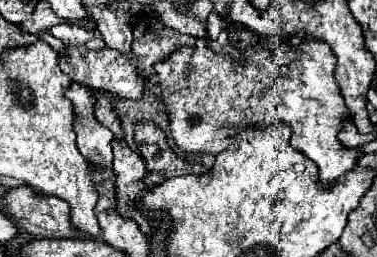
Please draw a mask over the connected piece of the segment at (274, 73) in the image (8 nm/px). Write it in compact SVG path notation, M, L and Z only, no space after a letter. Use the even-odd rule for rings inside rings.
M197 38L193 48L191 48L191 46L181 46L181 48L173 50L171 56L167 56L165 60L161 60L161 62L155 64L155 74L147 76L147 86L149 86L149 90L151 90L161 102L165 102L165 106L167 106L167 114L169 114L169 118L171 118L171 134L173 134L175 144L177 144L181 150L185 150L185 152L201 152L201 154L213 154L213 156L217 156L219 152L223 152L223 150L229 148L231 140L235 138L235 132L237 132L239 128L243 128L243 126L261 126L261 128L263 128L263 126L275 124L275 122L289 122L289 126L293 128L291 146L293 146L293 148L299 148L299 152L303 152L307 158L311 158L311 160L319 166L319 178L321 178L321 182L333 184L341 174L353 170L353 166L355 166L355 162L357 162L357 150L345 148L345 146L341 146L339 140L337 140L337 132L341 130L341 122L343 122L345 118L349 118L349 108L345 106L343 96L341 96L339 86L337 86L335 76L333 76L333 70L335 70L335 54L329 50L329 46L325 46L325 42L305 40L305 42L299 42L299 44L287 44L287 48L281 50L281 40L275 40L275 42L271 42L269 50L267 50L265 46L249 46L249 48L237 48L237 50L239 50L239 56L241 56L243 64L233 62L233 58L227 56L227 54L221 54L221 52L211 50L211 48L207 46L207 38Z

